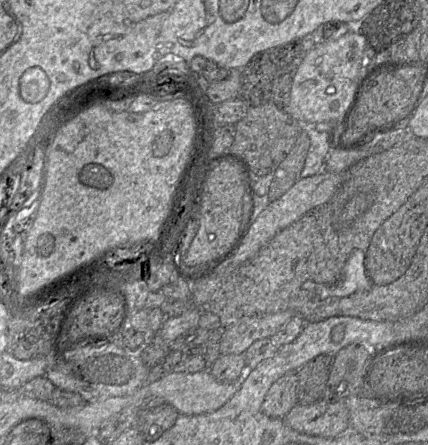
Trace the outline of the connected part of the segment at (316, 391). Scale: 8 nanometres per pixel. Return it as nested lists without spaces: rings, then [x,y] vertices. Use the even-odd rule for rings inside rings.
[[[319,355],[297,371],[297,404],[322,401],[334,355]]]

